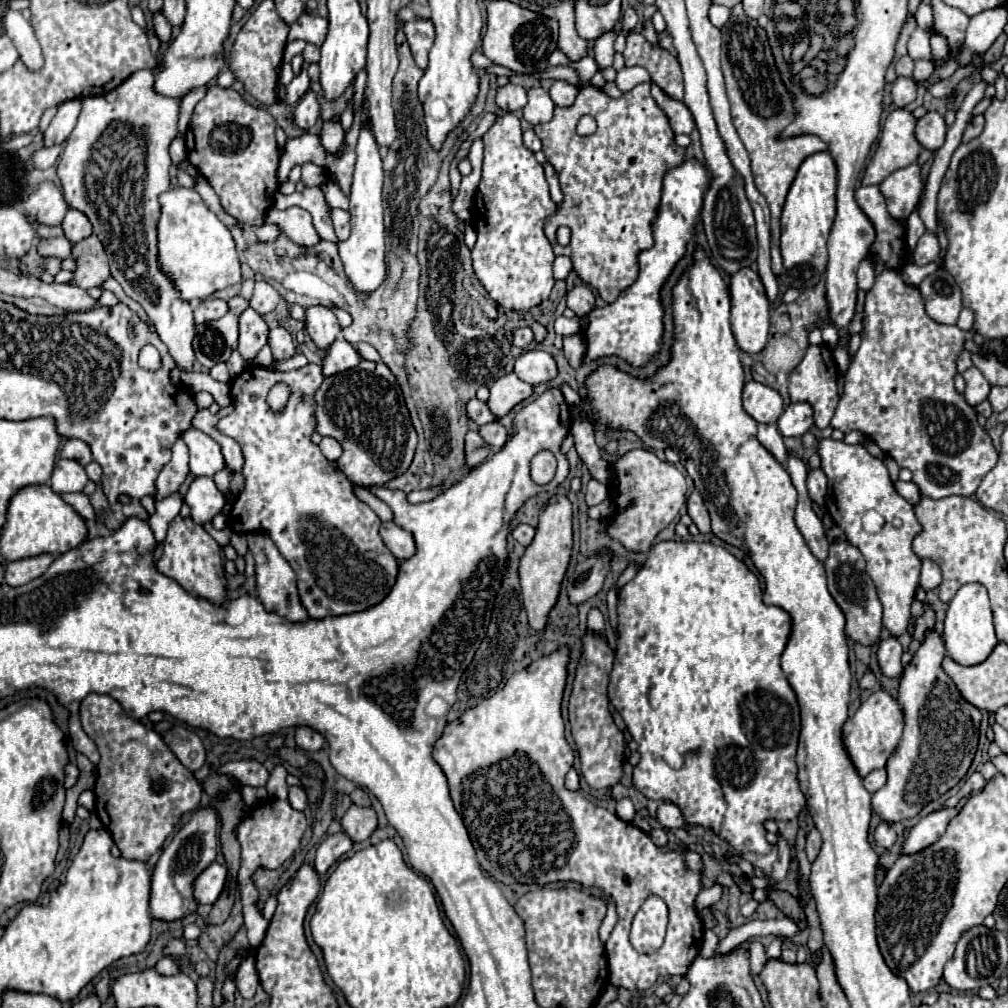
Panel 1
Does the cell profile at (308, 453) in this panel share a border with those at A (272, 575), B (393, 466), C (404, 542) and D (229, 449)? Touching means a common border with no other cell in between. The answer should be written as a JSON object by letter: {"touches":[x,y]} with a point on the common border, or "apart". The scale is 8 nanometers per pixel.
{"A":{"touches":[287,563]},"B":{"touches":[316,403]},"C":{"touches":[384,543]},"D":{"touches":[237,443]}}

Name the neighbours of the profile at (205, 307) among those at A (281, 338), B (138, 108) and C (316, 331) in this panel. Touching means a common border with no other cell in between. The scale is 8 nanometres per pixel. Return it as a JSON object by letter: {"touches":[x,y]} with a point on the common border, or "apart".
{"A":"apart","B":{"touches":[193,314]},"C":"apart"}

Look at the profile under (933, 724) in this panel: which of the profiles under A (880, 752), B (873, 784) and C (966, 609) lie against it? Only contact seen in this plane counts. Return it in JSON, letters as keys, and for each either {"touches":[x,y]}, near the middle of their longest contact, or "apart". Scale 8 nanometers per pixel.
{"A":{"touches":[902,731]},"B":{"touches":[885,782]},"C":{"touches":[944,645]}}

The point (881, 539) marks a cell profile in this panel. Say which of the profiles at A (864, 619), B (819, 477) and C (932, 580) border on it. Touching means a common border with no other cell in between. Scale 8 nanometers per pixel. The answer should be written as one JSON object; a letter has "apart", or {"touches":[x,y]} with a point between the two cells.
{"A":{"touches":[869,577]},"B":{"touches":[827,485]},"C":{"touches":[920,572]}}

